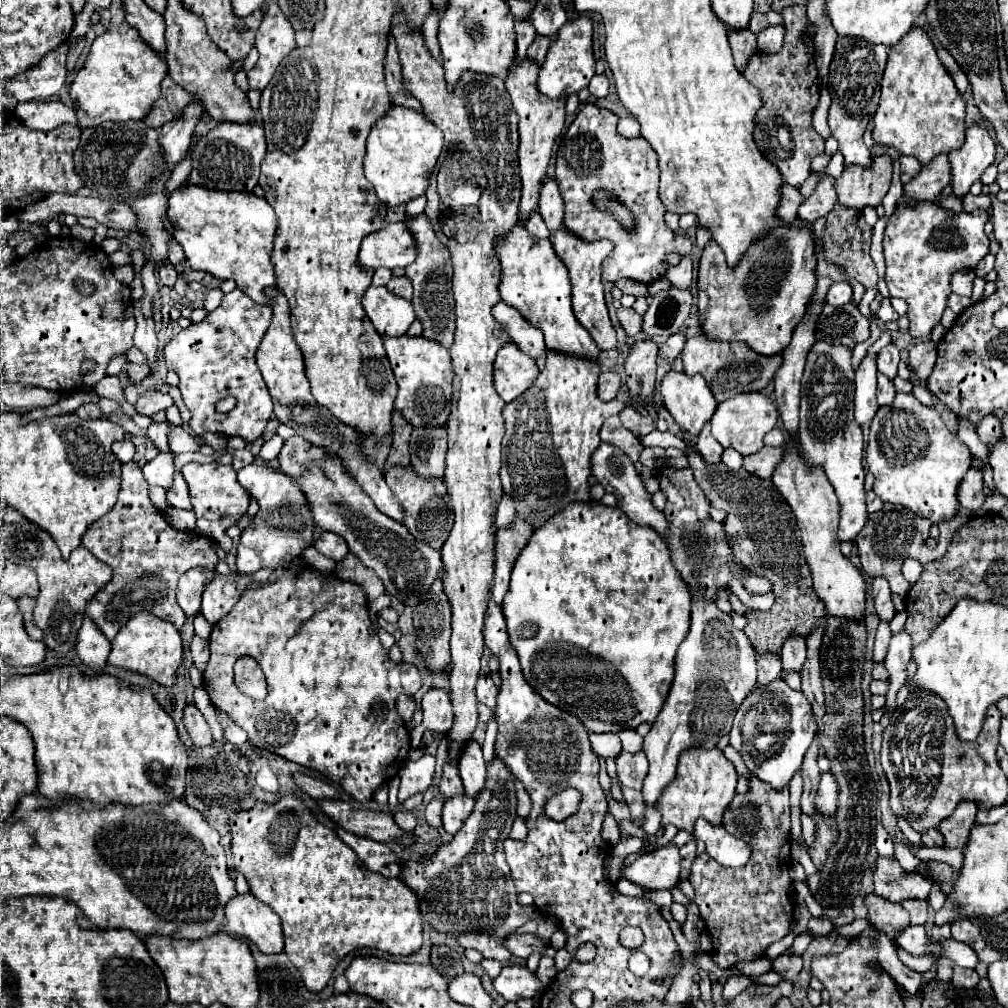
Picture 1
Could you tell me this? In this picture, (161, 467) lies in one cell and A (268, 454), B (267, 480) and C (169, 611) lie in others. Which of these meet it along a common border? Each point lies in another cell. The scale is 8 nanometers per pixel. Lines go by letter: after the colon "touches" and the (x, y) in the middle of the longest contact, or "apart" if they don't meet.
A: apart
B: apart
C: touches (144, 477)

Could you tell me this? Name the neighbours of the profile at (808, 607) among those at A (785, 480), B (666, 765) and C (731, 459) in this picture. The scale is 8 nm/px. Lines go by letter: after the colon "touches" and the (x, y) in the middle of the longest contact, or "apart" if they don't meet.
A: touches (801, 544)
B: touches (750, 640)
C: touches (729, 467)

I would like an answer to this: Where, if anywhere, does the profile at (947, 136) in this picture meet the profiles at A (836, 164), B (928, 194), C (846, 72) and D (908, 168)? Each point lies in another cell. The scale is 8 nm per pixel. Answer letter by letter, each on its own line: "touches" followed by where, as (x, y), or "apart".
A: apart
B: touches (935, 156)
C: touches (880, 84)
D: touches (913, 156)

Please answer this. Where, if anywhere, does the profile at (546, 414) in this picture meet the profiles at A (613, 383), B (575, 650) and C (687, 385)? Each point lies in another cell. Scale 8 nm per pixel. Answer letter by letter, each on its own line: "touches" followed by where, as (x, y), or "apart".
A: touches (597, 391)
B: touches (562, 509)
C: apart

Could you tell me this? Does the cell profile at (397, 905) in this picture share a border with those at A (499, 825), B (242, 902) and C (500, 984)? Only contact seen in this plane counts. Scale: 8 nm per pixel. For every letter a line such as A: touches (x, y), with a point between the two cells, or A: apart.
A: touches (417, 897)
B: touches (275, 913)
C: apart

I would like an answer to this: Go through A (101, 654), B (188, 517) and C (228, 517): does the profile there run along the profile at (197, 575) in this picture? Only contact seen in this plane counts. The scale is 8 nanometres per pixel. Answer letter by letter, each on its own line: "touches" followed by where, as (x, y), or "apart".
A: apart
B: apart
C: apart

